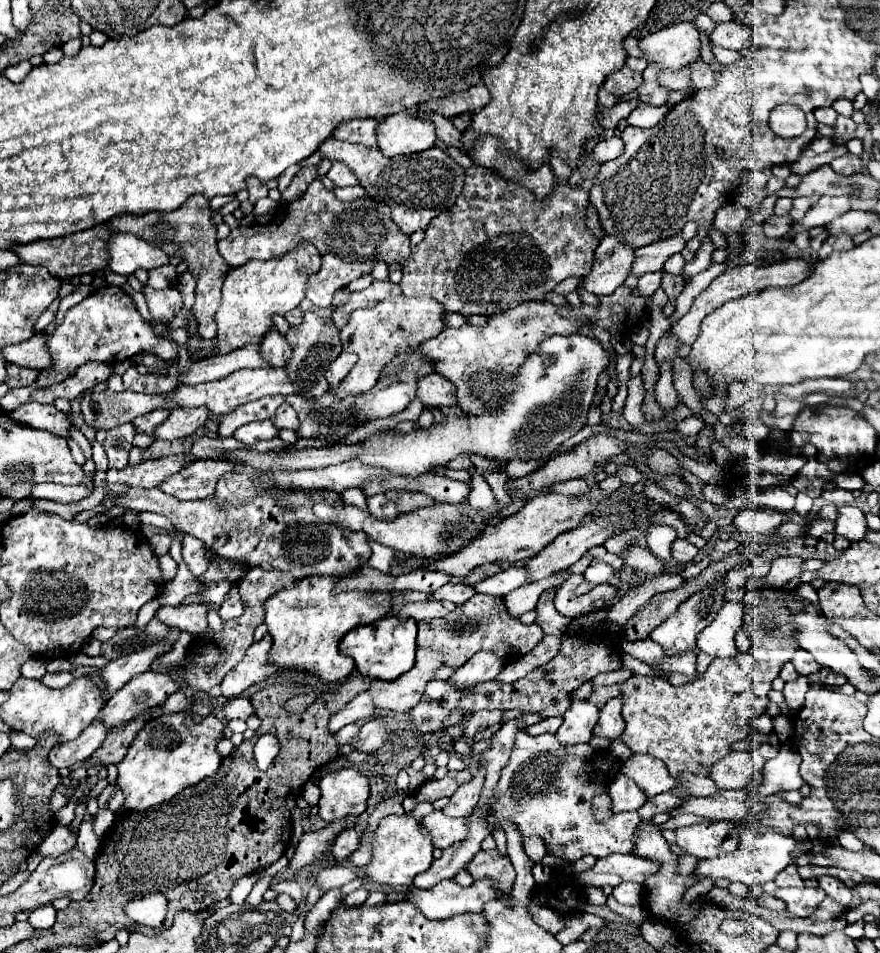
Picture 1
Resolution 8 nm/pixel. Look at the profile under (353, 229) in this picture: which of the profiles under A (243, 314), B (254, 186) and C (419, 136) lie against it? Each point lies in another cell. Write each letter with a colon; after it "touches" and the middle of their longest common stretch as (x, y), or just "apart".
A: touches (284, 255)
B: apart
C: apart

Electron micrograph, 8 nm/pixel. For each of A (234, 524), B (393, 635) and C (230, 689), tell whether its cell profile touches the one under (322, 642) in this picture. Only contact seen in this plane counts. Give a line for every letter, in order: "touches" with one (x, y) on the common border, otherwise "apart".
A: touches (324, 574)
B: touches (349, 631)
C: touches (269, 652)

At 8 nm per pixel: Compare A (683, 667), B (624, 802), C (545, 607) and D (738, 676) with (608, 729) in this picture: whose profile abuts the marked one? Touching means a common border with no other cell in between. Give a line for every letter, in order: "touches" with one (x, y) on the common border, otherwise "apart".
A: apart
B: apart
C: apart
D: touches (622, 715)

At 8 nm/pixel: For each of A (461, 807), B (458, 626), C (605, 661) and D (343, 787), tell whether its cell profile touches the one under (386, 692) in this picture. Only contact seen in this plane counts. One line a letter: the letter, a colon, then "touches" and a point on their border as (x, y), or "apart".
A: apart
B: touches (434, 650)
C: touches (421, 696)
D: apart

